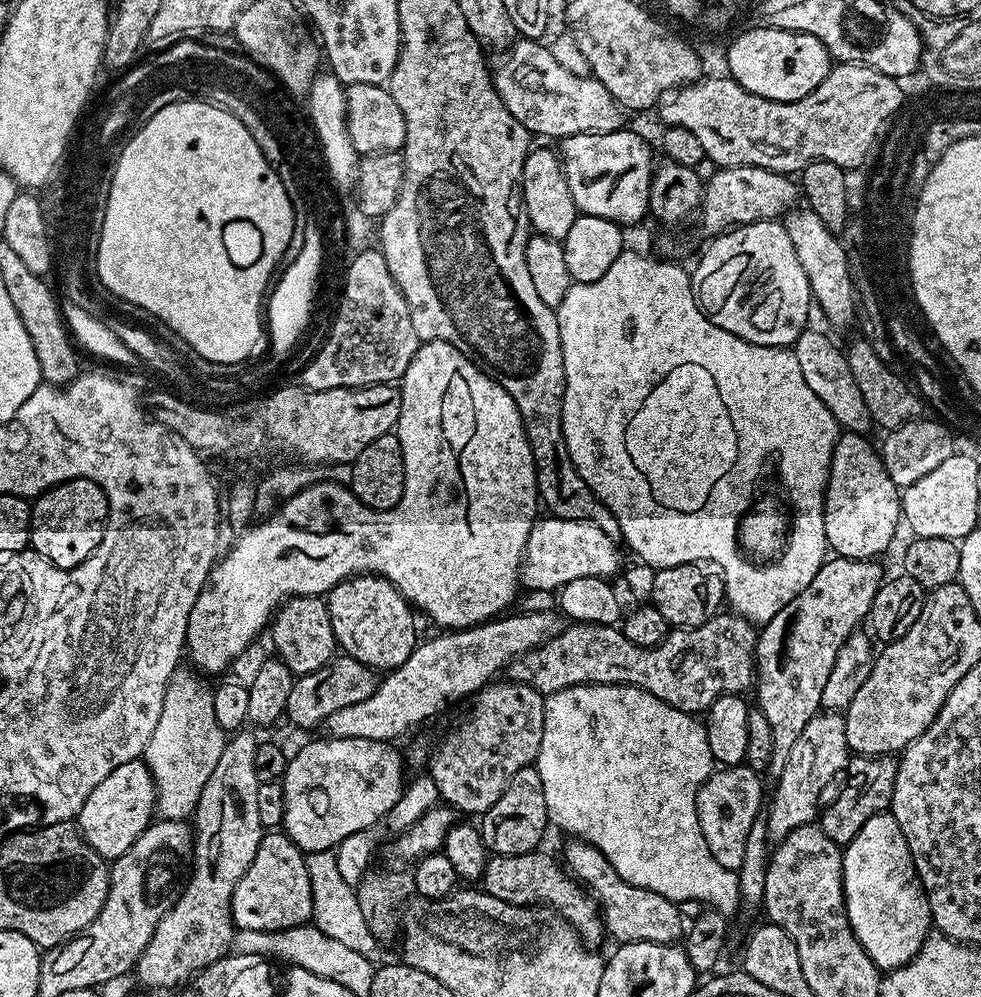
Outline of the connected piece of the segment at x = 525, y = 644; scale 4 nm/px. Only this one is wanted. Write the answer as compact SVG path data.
M556 610L512 615L504 614L484 624L475 624L473 628L444 630L436 634L440 636L430 637L425 644L424 641L417 643L410 658L406 658L402 666L391 669L385 675L388 677L379 681L370 698L362 698L362 702L354 702L354 706L346 706L328 716L327 735L331 738L396 742L403 732L430 719L447 704L463 696L475 696L485 684L495 681L507 669L511 660L544 644L566 627L565 617Z

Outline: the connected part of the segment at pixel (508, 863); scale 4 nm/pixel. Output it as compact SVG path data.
M544 850L513 856L489 855L482 877L483 891L502 902L550 907L572 927L583 944L593 950L599 949L599 944L606 940L606 929L596 897L585 891L557 861L556 864Z

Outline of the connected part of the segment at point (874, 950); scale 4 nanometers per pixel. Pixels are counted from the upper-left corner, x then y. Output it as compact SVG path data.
M891 811L879 812L854 834L851 842L843 845L844 853L844 912L850 926L866 954L881 970L900 968L909 964L924 945L924 940L933 927L932 911L928 905L928 895L920 884L920 875L906 846L906 834L892 817Z

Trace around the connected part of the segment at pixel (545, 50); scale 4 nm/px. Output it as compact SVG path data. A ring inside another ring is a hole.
M520 38L503 56L504 61L497 68L495 65L492 72L492 82L506 110L510 110L510 114L514 114L514 118L518 118L533 137L563 138L587 132L606 134L619 132L625 127L625 113L610 90L606 90L602 82L592 79L591 75L570 74L566 66L558 66L547 43Z

